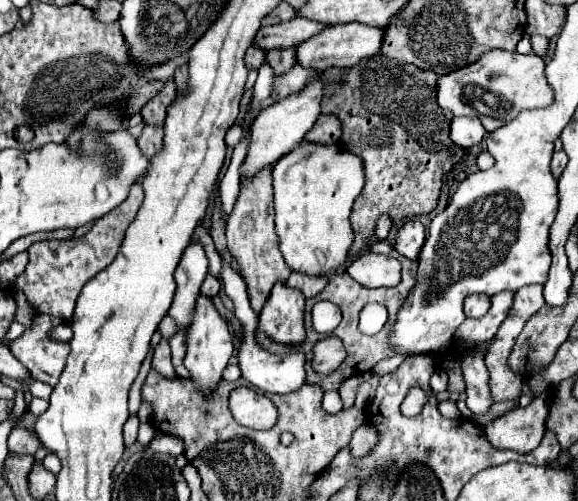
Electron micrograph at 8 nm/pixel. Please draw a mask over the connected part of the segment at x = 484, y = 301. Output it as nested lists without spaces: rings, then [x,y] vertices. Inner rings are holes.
[[[476,293],[476,295],[468,295],[464,299],[464,313],[466,317],[472,317],[472,319],[480,319],[488,313],[490,309],[490,297],[488,295],[482,295],[482,293]]]

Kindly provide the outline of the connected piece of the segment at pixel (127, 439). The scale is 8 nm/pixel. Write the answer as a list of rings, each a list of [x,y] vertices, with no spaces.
[[[130,415],[128,421],[124,423],[124,445],[130,447],[134,441],[136,441],[136,433],[138,433],[138,415]]]

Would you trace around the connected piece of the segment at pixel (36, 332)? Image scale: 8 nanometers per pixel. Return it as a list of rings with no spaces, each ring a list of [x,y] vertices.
[[[134,185],[130,189],[128,199],[118,209],[114,209],[110,215],[98,219],[94,223],[94,227],[84,237],[68,239],[68,241],[40,241],[40,243],[30,245],[30,249],[28,249],[30,261],[26,265],[26,271],[16,279],[16,283],[12,287],[12,295],[18,303],[16,321],[22,323],[26,327],[26,331],[22,333],[22,337],[12,341],[10,351],[32,373],[34,379],[44,381],[52,387],[58,383],[60,373],[66,363],[66,357],[68,357],[68,351],[70,351],[70,345],[50,341],[48,331],[54,325],[70,321],[80,289],[96,273],[100,273],[106,265],[110,265],[114,261],[114,257],[124,241],[124,233],[126,233],[128,225],[134,221],[138,209],[142,205],[142,199],[144,199],[142,187]]]

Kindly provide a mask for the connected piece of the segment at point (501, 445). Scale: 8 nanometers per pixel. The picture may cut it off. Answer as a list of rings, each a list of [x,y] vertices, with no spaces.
[[[552,389],[534,397],[528,407],[518,407],[490,421],[484,431],[496,449],[512,449],[518,453],[534,451],[544,437],[544,421],[550,411]]]

